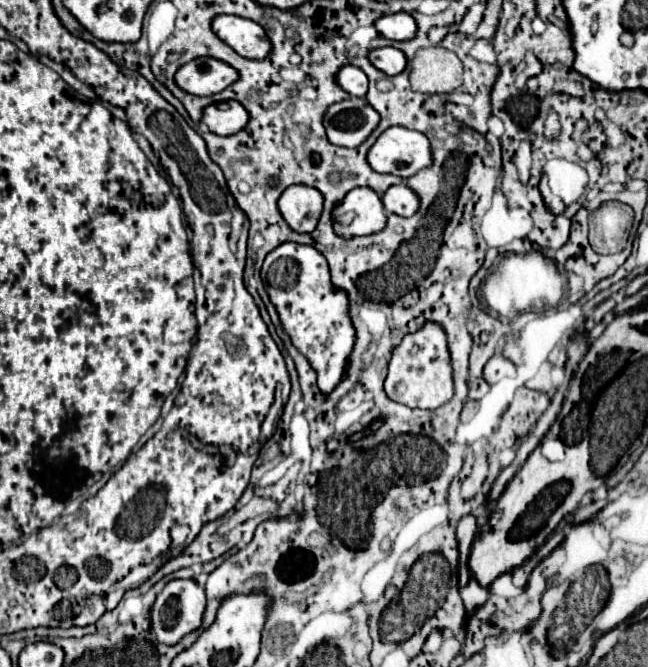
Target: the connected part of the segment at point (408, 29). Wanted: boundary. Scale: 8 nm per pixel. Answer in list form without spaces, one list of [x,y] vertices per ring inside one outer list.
[[[392,13],[376,19],[376,31],[392,41],[408,41],[416,33],[416,21],[410,13]]]

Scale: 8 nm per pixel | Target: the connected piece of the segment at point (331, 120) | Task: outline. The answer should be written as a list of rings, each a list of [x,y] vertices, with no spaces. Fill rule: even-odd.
[[[360,97],[334,103],[324,113],[328,141],[340,147],[358,147],[374,131],[378,121],[380,115]]]

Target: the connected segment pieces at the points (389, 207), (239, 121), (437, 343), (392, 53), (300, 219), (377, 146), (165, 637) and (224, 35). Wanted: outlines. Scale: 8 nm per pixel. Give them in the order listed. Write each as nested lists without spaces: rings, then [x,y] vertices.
[[[400,183],[400,185],[388,187],[388,191],[384,191],[382,205],[388,213],[410,217],[418,209],[418,195],[412,189],[408,189],[404,183]]]
[[[222,101],[208,105],[202,111],[202,121],[216,135],[232,135],[246,125],[248,113],[238,101]]]
[[[428,323],[418,333],[406,335],[402,343],[394,349],[384,381],[384,391],[392,401],[418,409],[436,409],[450,401],[450,397],[454,395],[452,367],[446,347],[446,335],[438,323]]]
[[[394,47],[368,51],[368,61],[386,75],[398,75],[406,67],[404,53],[400,49],[394,49]]]
[[[292,185],[280,195],[278,209],[292,231],[310,233],[320,219],[322,195],[312,187]]]
[[[388,127],[370,147],[366,159],[372,171],[398,177],[412,177],[432,163],[426,135],[406,127]]]
[[[172,579],[172,581],[168,581],[152,605],[152,629],[158,637],[158,641],[164,645],[174,645],[186,633],[198,629],[202,623],[204,607],[206,607],[204,587],[200,587],[194,579]]]
[[[218,15],[212,21],[214,35],[230,45],[238,55],[246,59],[264,59],[270,51],[270,41],[264,29],[250,21],[236,15]]]

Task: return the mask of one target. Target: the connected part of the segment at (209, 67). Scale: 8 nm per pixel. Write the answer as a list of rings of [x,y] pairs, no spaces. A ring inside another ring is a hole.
[[[200,57],[192,59],[190,63],[182,65],[176,71],[176,85],[190,93],[190,95],[214,95],[232,85],[238,79],[238,73],[212,57]]]

